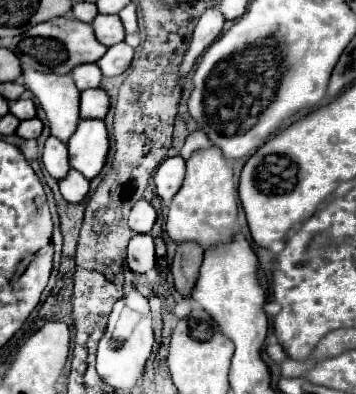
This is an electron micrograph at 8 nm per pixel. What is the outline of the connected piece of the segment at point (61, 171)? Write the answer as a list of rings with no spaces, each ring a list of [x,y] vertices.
[[[49,135],[45,141],[45,147],[43,147],[41,161],[51,177],[61,179],[61,175],[65,175],[65,171],[69,171],[69,155],[67,155],[65,143],[61,143],[57,137]]]

